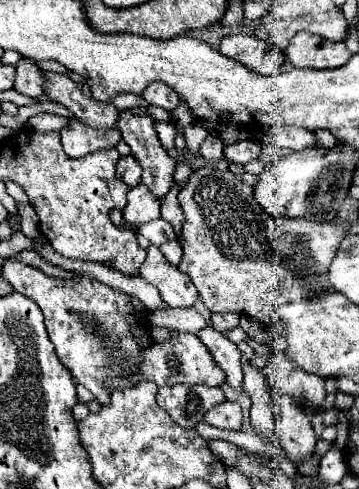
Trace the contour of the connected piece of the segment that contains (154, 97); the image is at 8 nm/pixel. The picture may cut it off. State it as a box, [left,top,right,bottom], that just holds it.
[142,81,178,111]

